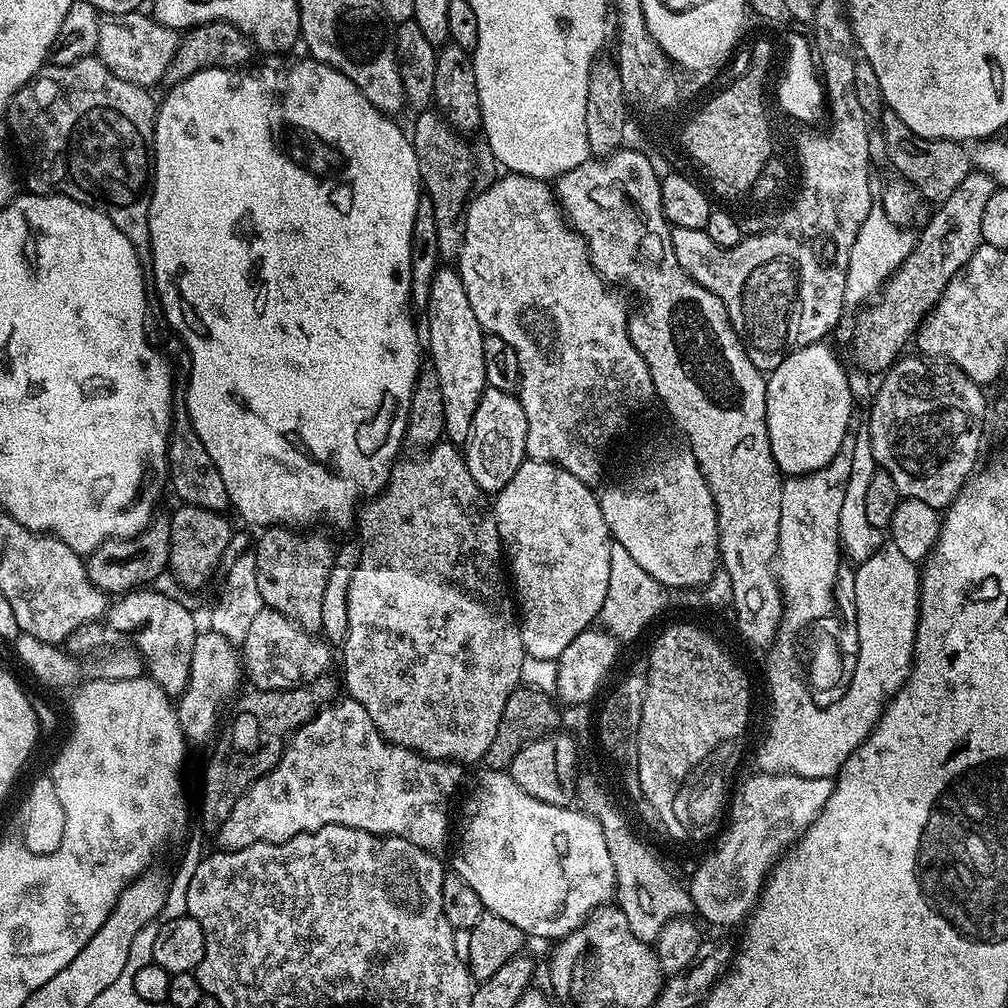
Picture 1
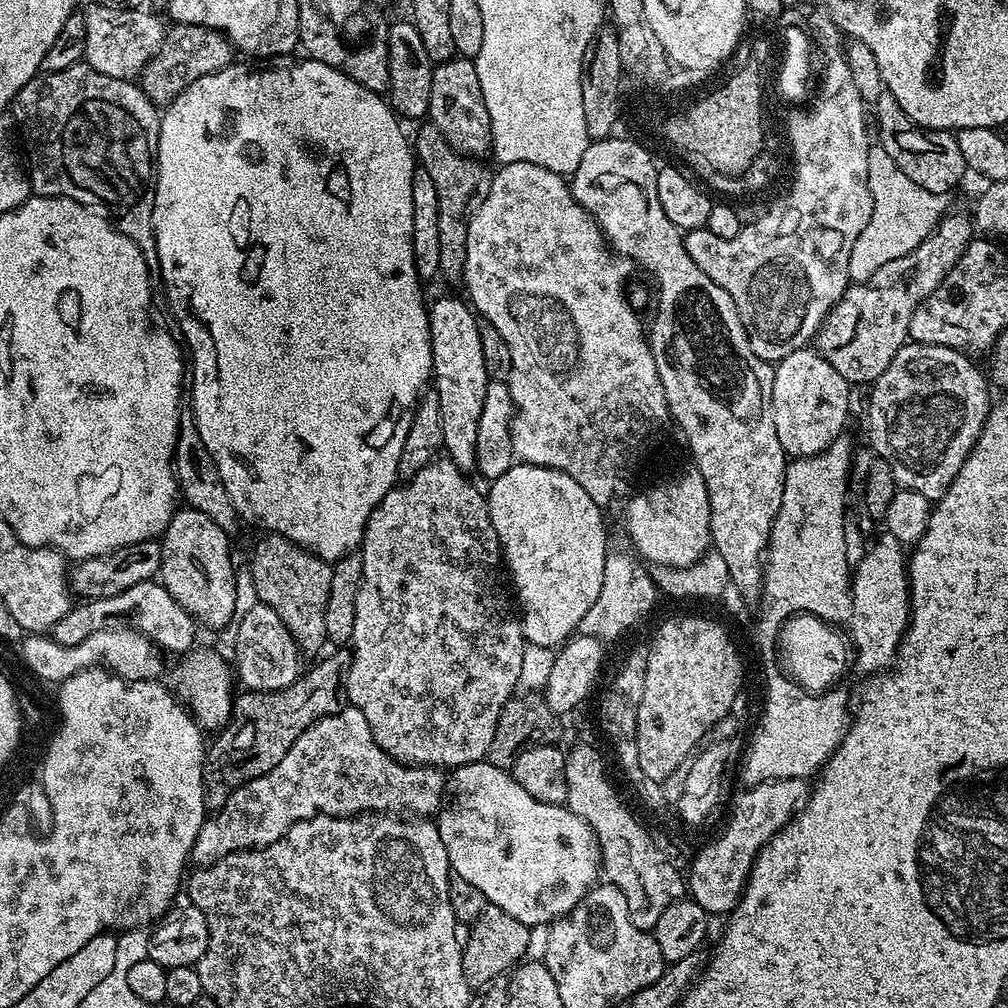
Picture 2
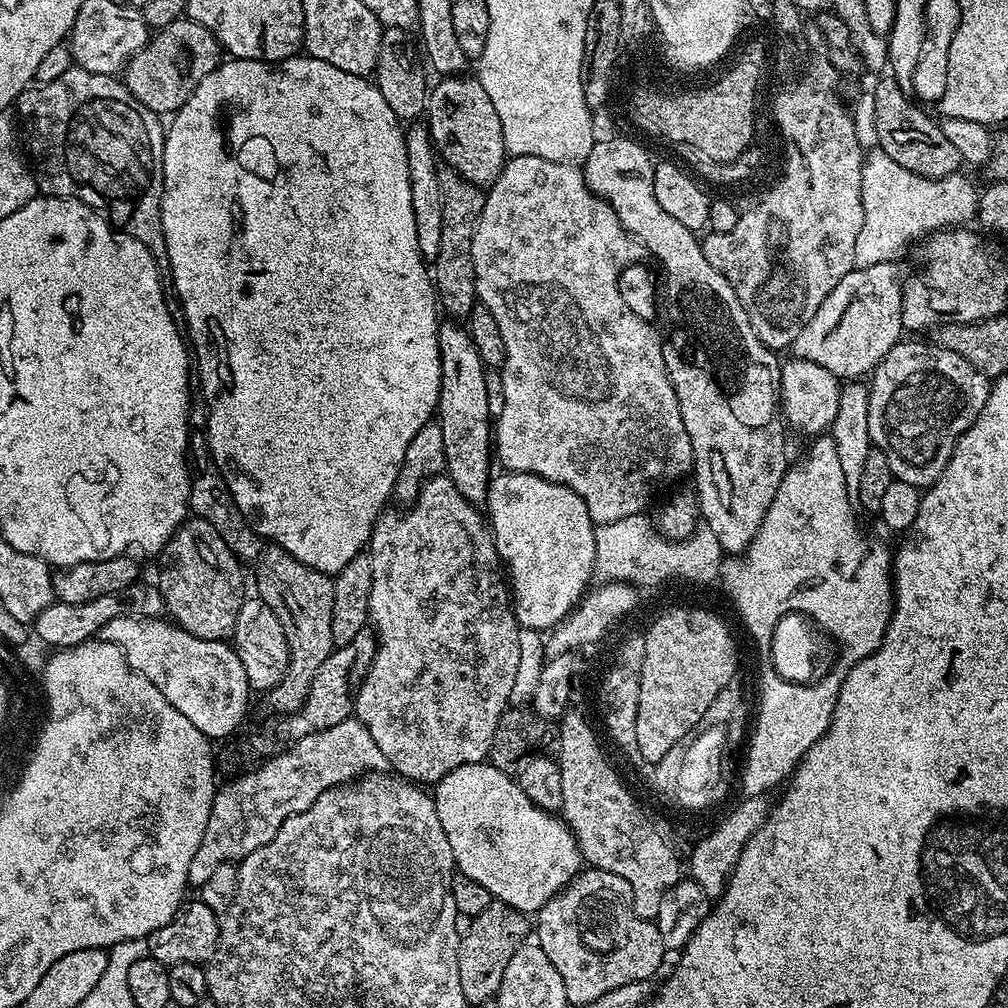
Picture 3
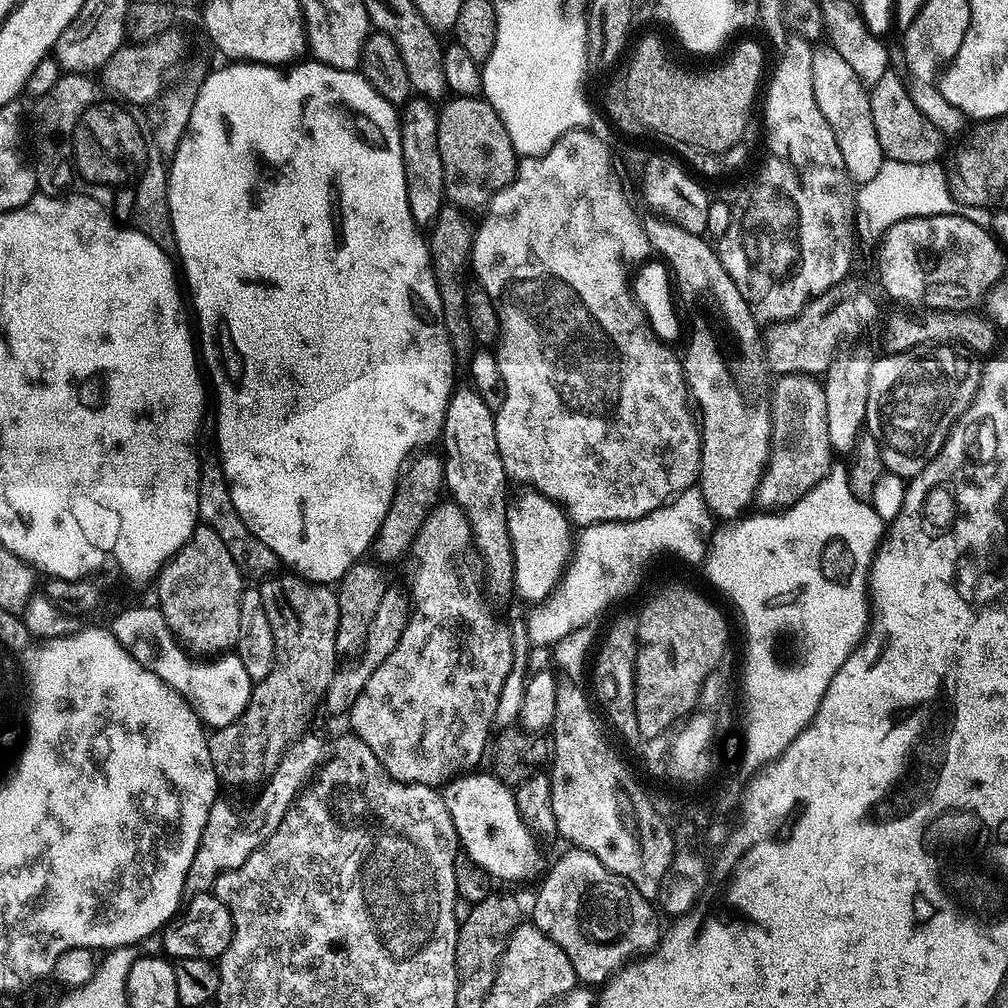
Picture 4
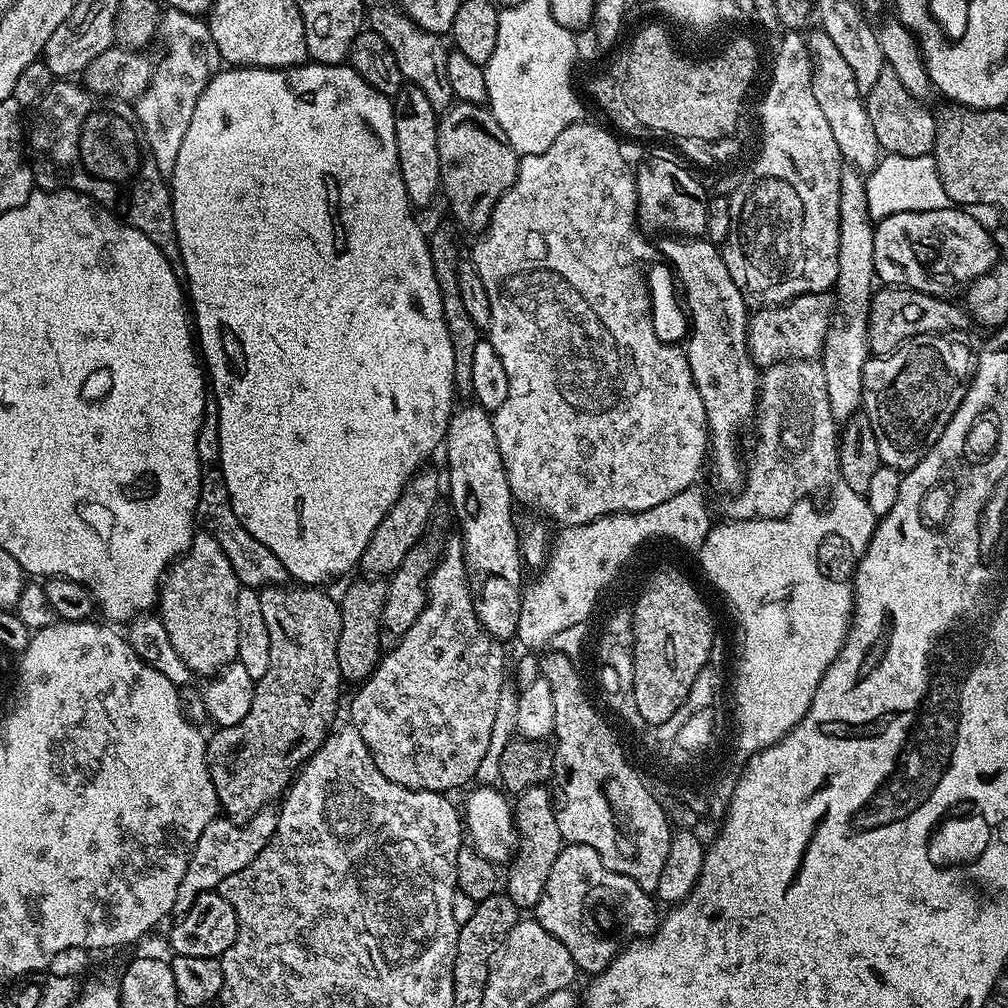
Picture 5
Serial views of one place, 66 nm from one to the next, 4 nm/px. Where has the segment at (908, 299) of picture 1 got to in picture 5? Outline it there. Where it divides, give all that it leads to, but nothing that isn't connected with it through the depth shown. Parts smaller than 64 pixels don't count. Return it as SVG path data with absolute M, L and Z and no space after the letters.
M808 292L805 296L796 296L787 304L761 307L751 313L748 322L750 355L753 360L765 365L785 360L816 360L824 348L824 339L833 317L834 304L828 292Z

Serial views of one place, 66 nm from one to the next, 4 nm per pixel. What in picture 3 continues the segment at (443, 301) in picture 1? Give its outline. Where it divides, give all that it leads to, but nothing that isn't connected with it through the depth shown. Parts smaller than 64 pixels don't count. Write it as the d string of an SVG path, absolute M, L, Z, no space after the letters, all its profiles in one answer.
M444 322L441 323L440 333L436 337L442 366L438 423L442 430L442 446L446 446L446 475L469 502L480 506L488 499L488 485L494 472L494 418L490 414L490 402L486 398L486 369L482 358L478 358L478 350L467 327L456 322Z

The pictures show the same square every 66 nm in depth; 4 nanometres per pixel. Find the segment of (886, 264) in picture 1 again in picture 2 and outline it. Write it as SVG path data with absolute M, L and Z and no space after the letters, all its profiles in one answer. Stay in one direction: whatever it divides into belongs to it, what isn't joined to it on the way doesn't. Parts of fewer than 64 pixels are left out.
M878 142L868 149L868 185L872 195L872 213L870 222L866 222L866 230L858 234L854 250L850 250L848 279L852 282L866 281L878 266L886 266L886 262L894 262L894 258L910 254L910 250L917 248L936 229L950 208L949 197L945 193L922 190L918 182L910 182L910 178L898 170L898 162L894 162Z

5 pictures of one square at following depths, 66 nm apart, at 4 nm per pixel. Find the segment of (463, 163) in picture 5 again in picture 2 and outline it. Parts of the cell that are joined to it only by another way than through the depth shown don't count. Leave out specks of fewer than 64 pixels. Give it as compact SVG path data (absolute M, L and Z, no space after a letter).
M459 54L435 65L430 82L430 106L427 119L450 142L454 150L463 156L484 158L492 147L490 114L486 114L486 102L482 98L482 82L478 82L475 59Z

